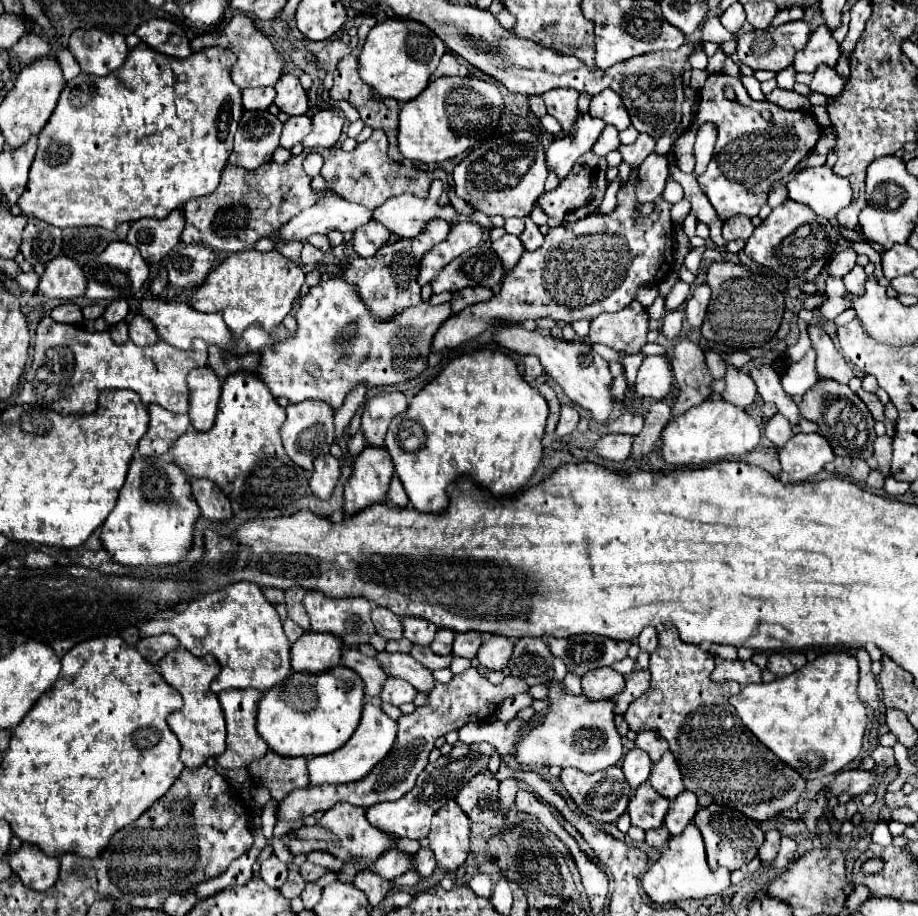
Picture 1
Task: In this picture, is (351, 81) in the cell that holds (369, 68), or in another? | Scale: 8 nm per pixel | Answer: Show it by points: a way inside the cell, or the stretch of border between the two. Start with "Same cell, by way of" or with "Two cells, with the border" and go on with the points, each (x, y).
Two cells, with the border (358, 54), (359, 76), (362, 76), (362, 79), (371, 88), (374, 88), (382, 99), (392, 98), (397, 100), (400, 105)

